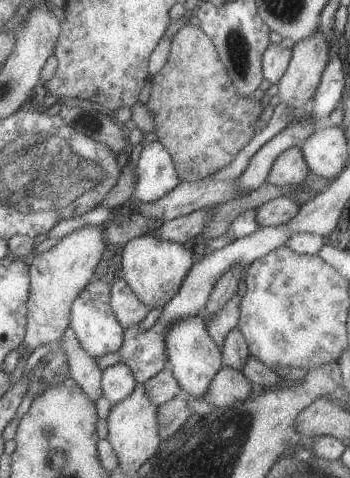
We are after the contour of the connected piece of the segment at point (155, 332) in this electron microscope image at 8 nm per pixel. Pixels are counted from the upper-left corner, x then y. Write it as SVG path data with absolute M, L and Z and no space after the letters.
M139 323L125 330L127 334L118 353L121 362L129 365L137 383L143 384L169 367L163 330L159 323L145 331L141 331Z

